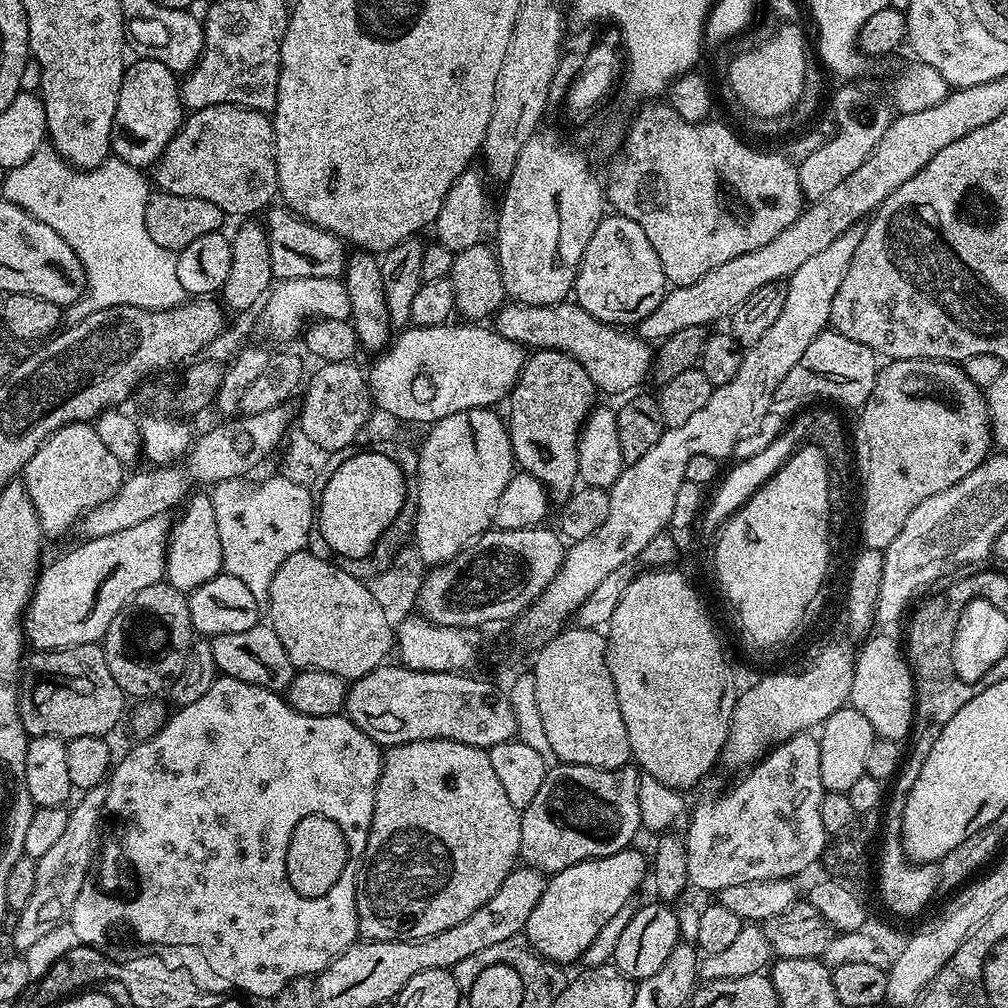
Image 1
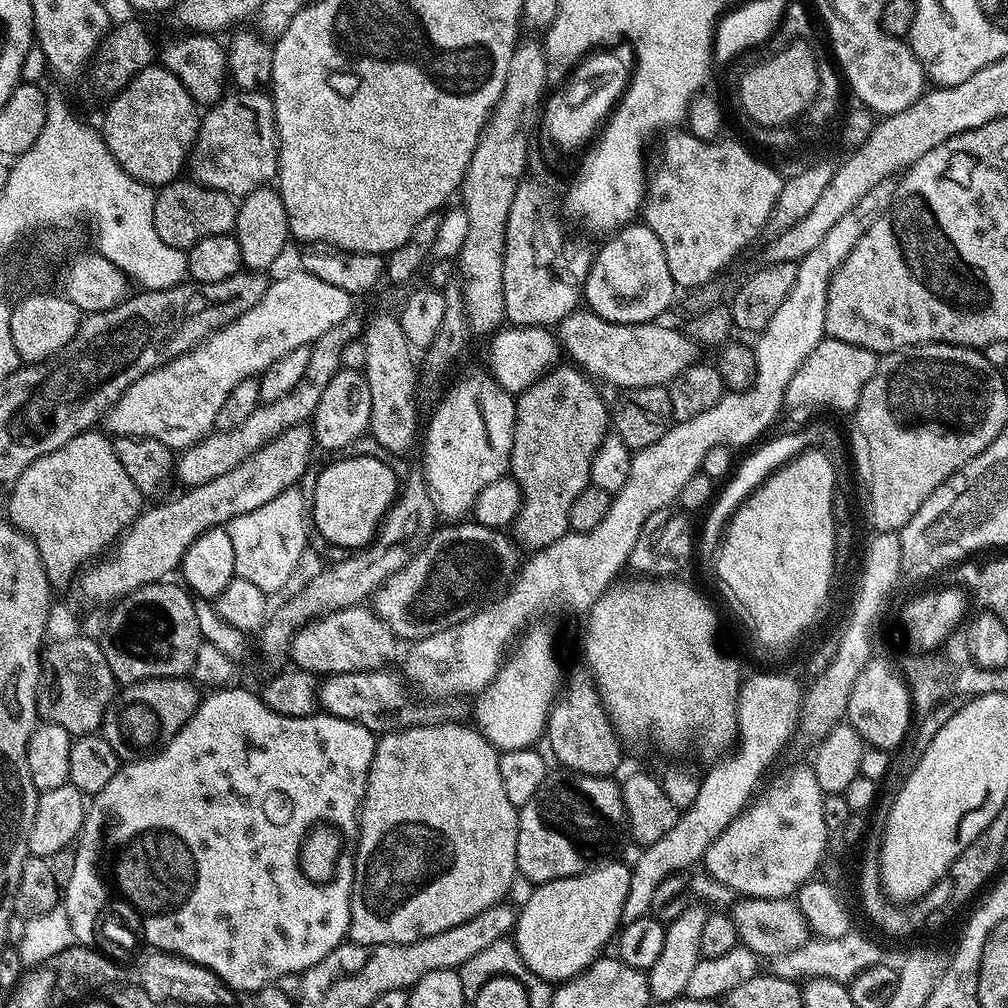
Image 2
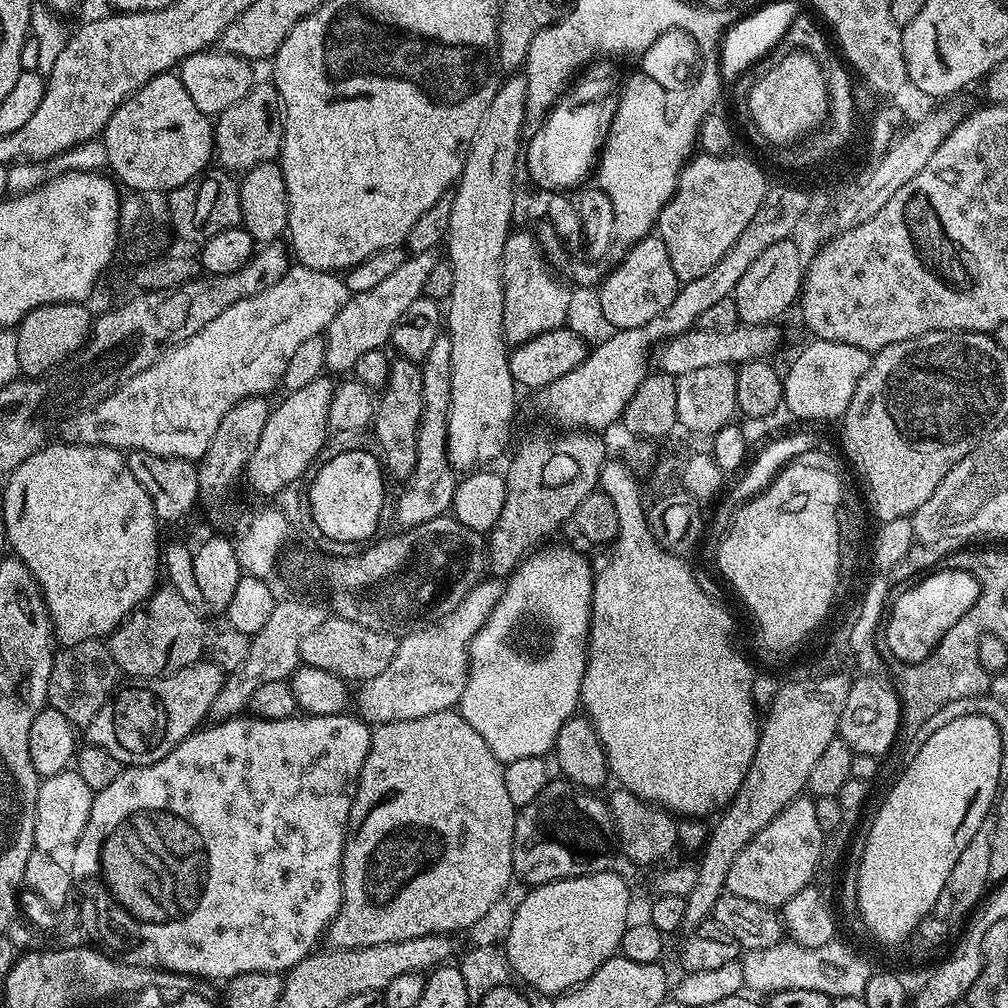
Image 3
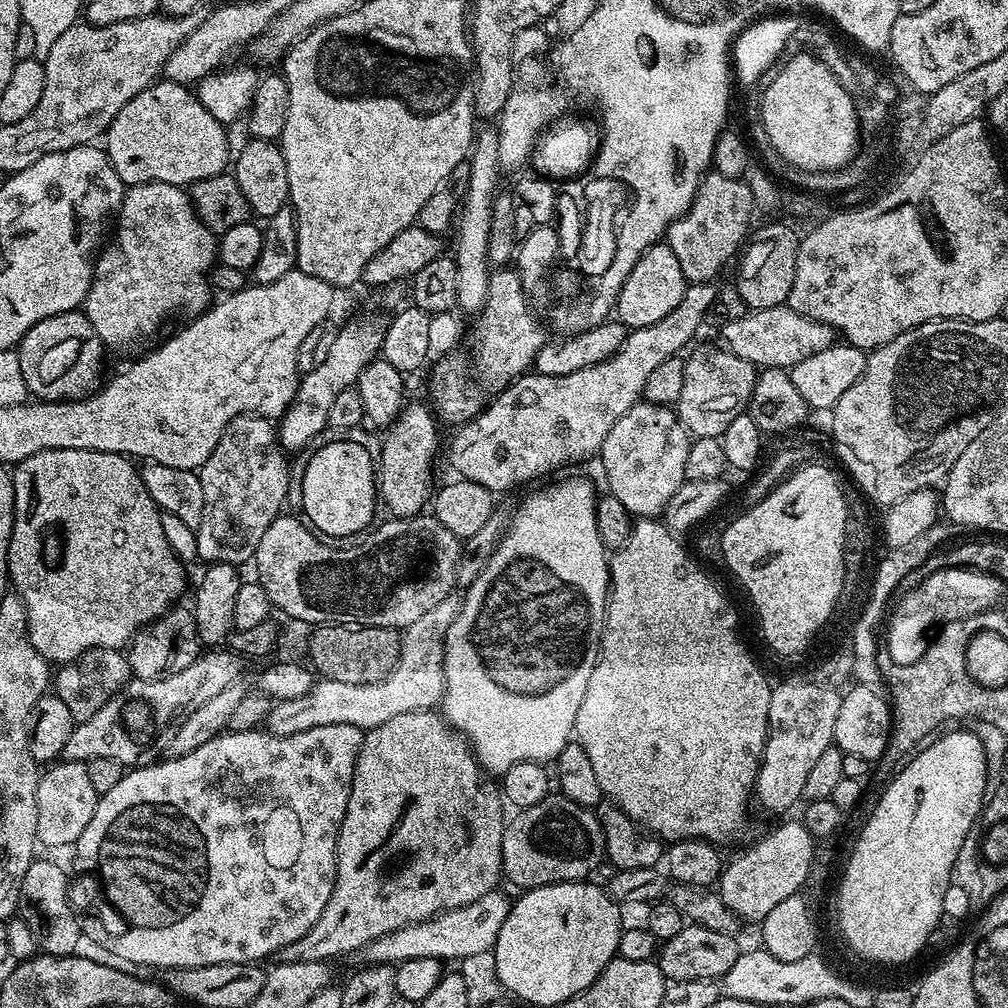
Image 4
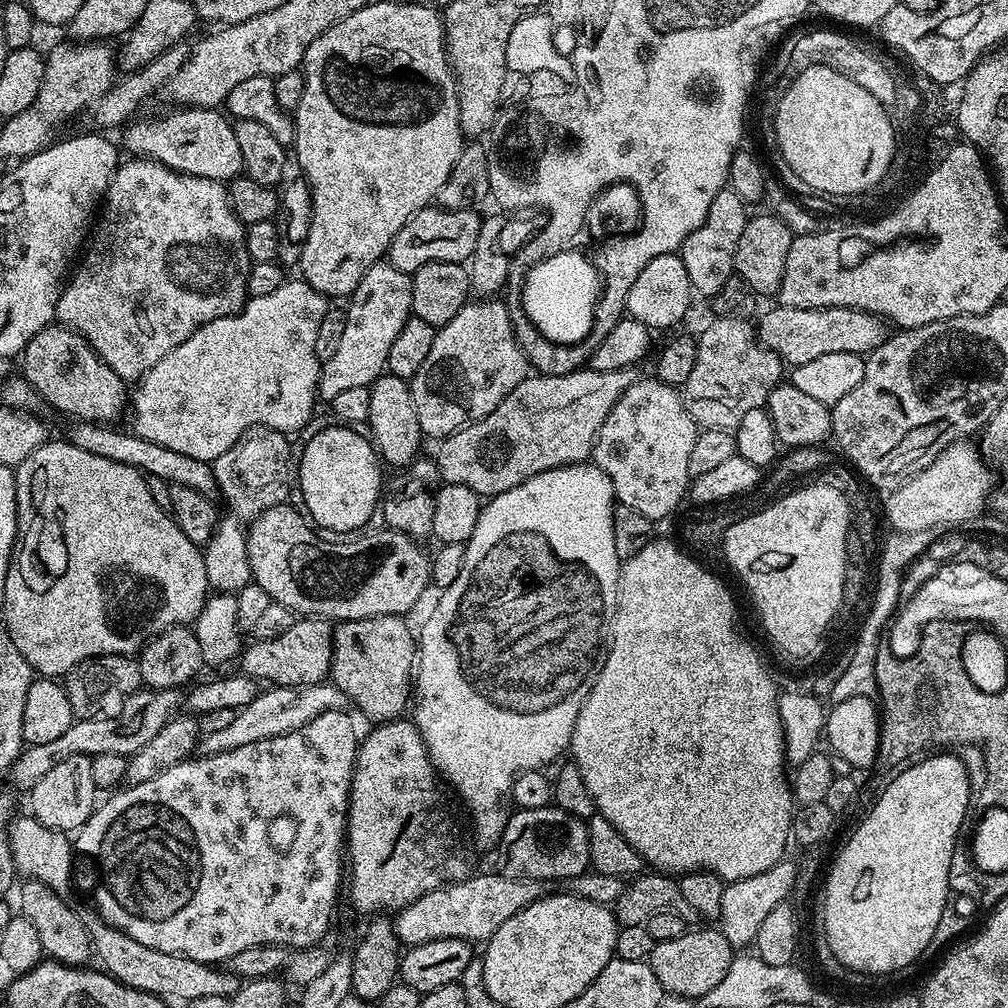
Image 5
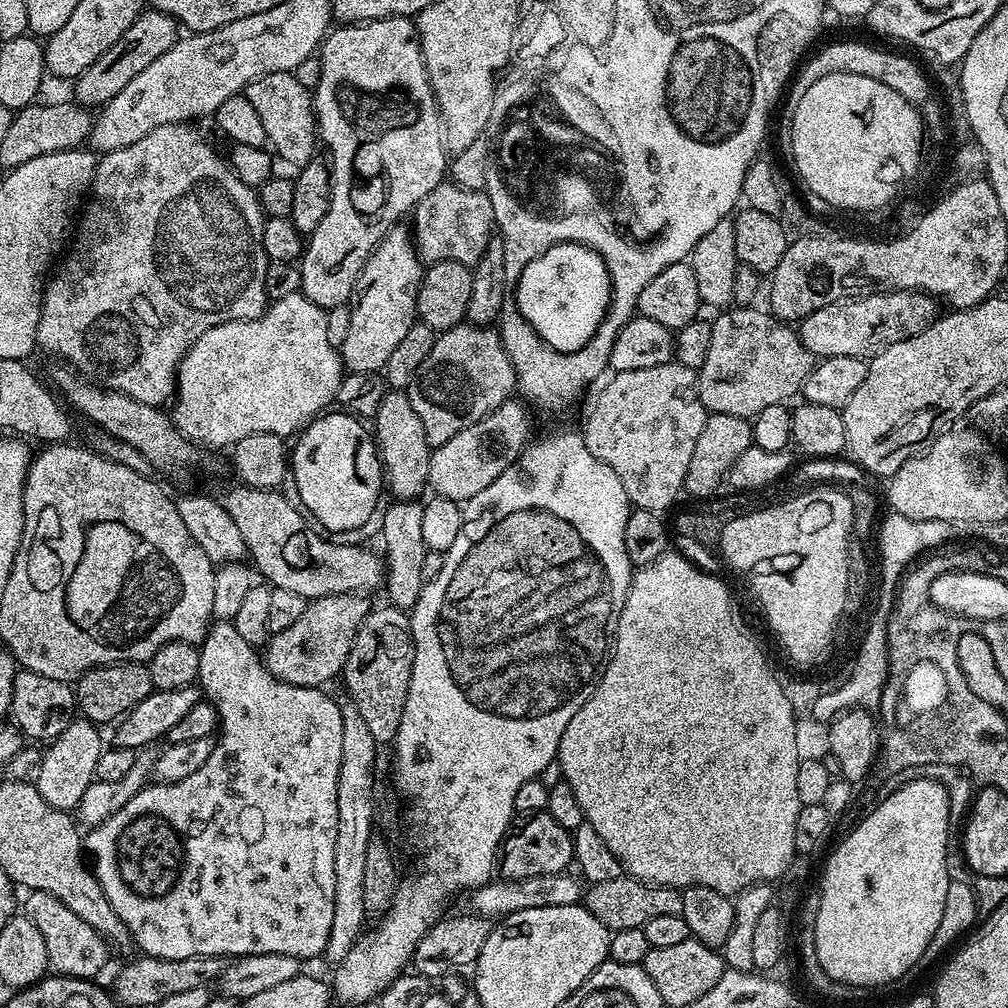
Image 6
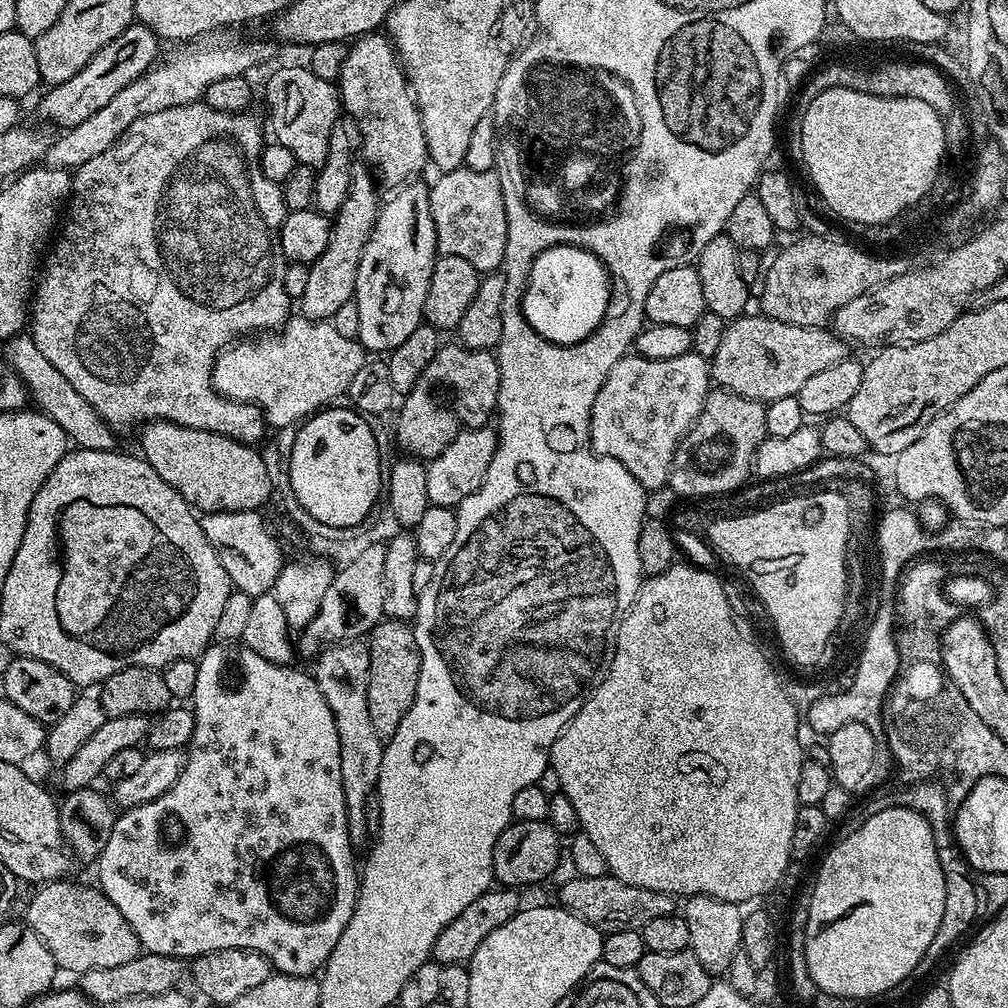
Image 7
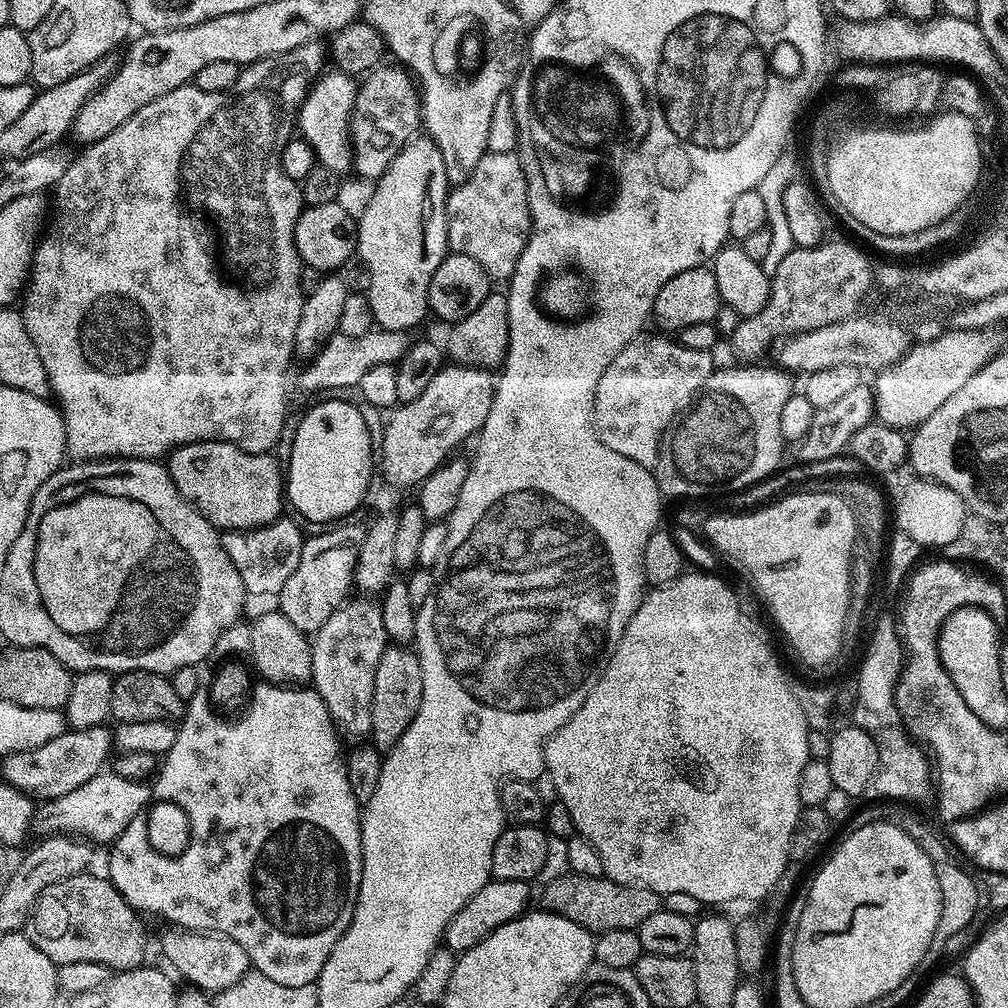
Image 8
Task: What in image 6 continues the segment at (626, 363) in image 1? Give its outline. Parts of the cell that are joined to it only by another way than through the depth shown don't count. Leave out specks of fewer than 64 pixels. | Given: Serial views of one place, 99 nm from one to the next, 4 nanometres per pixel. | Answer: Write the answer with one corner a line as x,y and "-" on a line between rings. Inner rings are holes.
872,290
867,294
857,295
855,298
845,298
835,300
832,304
822,306
822,310
814,310
806,319
799,321
798,335
802,346
812,352
813,357
838,358
862,358
868,360
871,357
882,354
894,342
906,342
914,334
922,334
938,318
936,312
937,301
926,292
917,292
915,290

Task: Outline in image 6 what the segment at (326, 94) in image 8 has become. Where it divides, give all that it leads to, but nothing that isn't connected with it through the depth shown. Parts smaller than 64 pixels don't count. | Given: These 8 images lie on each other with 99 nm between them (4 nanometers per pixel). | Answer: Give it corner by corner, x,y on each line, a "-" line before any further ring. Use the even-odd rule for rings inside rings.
275,72
254,78
244,87
242,93
258,110
258,118
262,118
262,126
266,126
268,144
277,157
280,156
288,164
303,166
311,162
317,155
318,133
316,131
316,109
313,93
291,72

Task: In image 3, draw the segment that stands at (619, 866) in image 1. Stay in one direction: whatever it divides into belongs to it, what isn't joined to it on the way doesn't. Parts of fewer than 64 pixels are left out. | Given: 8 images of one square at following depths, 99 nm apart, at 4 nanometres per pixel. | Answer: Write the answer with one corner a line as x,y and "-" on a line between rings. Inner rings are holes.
613,870
595,872
589,876
575,876
573,880
555,880
552,884
542,884
531,889
532,892
516,908
516,913
512,916
512,921
508,924
508,941
503,941
502,947
508,958
508,967
513,973
516,972
529,984
528,988
537,992
543,992
545,996
555,997
557,994
563,994
569,988
574,988
578,984
584,984
602,966
611,956
620,952
620,943
622,934
628,929
630,917
628,917
628,884

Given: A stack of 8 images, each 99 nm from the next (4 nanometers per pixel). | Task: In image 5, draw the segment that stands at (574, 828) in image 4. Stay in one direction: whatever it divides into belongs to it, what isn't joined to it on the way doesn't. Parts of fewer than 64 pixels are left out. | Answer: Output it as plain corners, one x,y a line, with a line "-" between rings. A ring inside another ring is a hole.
549,806
538,810
526,810
525,808
513,811
509,815
504,832
500,835
498,853
500,852
500,875
515,880
546,880
555,882
567,882
573,880
578,874
589,871
590,868
590,834
587,823
570,814
566,810

